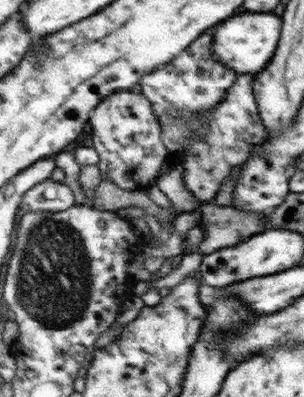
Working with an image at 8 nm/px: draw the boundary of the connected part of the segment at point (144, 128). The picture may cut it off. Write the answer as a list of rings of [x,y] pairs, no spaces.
[[[119,91],[108,96],[91,113],[89,122],[94,133],[94,147],[101,155],[98,165],[104,180],[112,180],[125,190],[135,191],[144,190],[154,183],[170,155],[151,100],[143,93]]]

